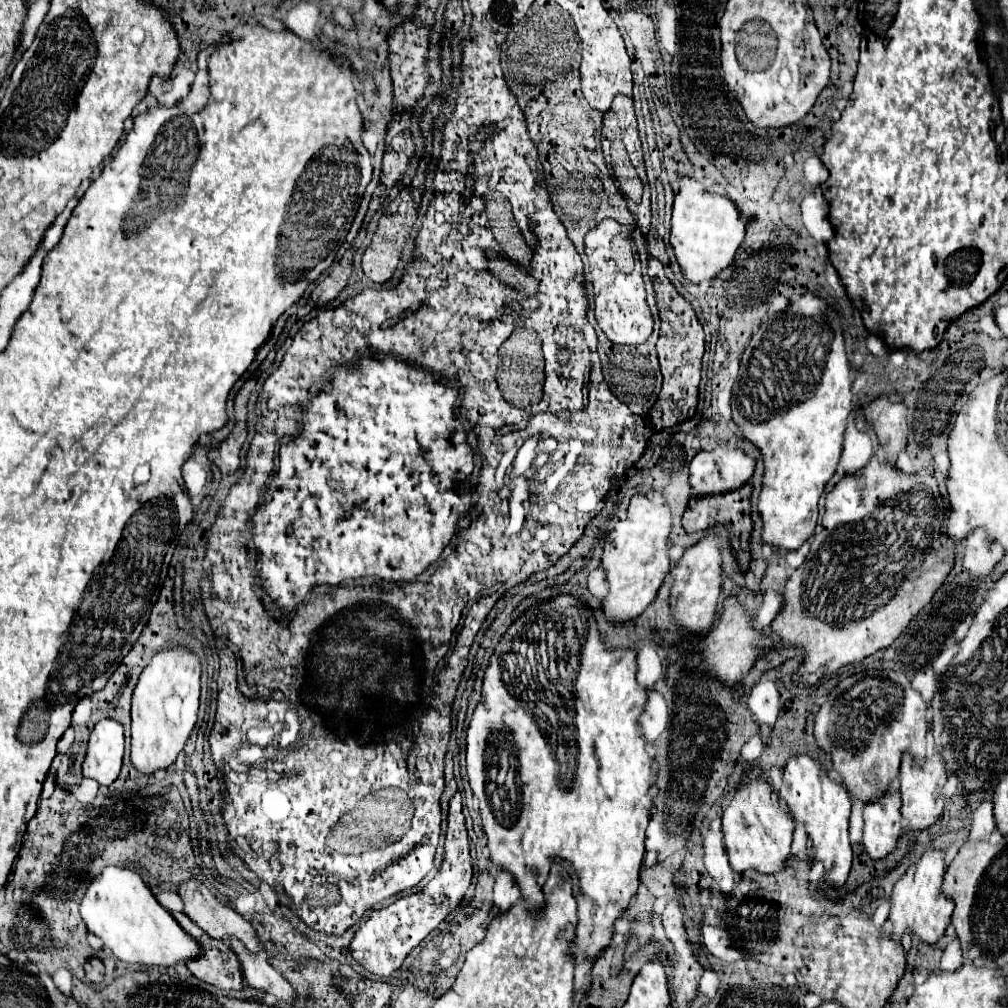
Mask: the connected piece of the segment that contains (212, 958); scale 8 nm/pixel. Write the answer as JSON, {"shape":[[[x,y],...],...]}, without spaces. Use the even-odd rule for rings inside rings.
{"shape":[[[172,913],[174,919],[180,923],[180,927],[190,933],[202,947],[202,953],[190,961],[186,961],[188,971],[198,977],[200,981],[206,981],[214,985],[216,989],[240,989],[242,987],[242,973],[238,965],[238,957],[234,957],[234,951],[220,939],[212,939],[206,933],[202,933],[200,927],[196,927],[184,913]]]}

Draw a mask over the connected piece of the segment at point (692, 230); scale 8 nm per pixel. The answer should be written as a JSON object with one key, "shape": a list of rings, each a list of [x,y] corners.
{"shape":[[[682,177],[678,193],[674,197],[672,211],[672,231],[670,243],[674,247],[676,259],[684,271],[684,275],[692,283],[700,283],[704,279],[716,277],[722,269],[726,269],[740,243],[744,241],[744,219],[738,211],[736,203],[726,195],[720,183],[698,181],[696,177]]]}

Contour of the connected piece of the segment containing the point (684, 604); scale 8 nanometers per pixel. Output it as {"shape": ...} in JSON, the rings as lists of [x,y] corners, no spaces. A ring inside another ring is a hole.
{"shape":[[[708,533],[696,545],[692,545],[684,557],[672,569],[674,585],[670,589],[670,607],[676,623],[688,631],[704,633],[712,627],[718,613],[718,597],[722,593],[722,553],[720,535]]]}

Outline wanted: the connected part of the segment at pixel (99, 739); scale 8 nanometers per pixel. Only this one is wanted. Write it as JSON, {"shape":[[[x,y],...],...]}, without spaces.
{"shape":[[[106,717],[96,723],[90,733],[88,751],[82,773],[100,785],[112,785],[120,773],[124,755],[124,727]]]}

